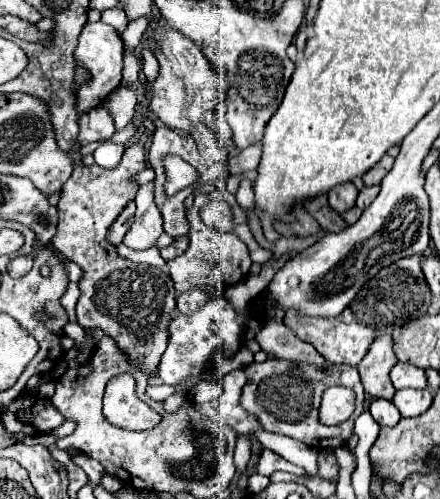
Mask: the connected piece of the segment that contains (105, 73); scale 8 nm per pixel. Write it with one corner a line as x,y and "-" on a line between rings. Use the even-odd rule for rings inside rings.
88,22
82,28
80,34
80,42
78,48
74,50
74,56
80,64
84,64
90,74
92,80
90,84
84,84
78,92
78,110
88,110
94,108
98,104
102,104
106,100
106,96
120,86
122,80
122,66
123,66
123,40
119,33
117,33
112,26
104,24
104,22

